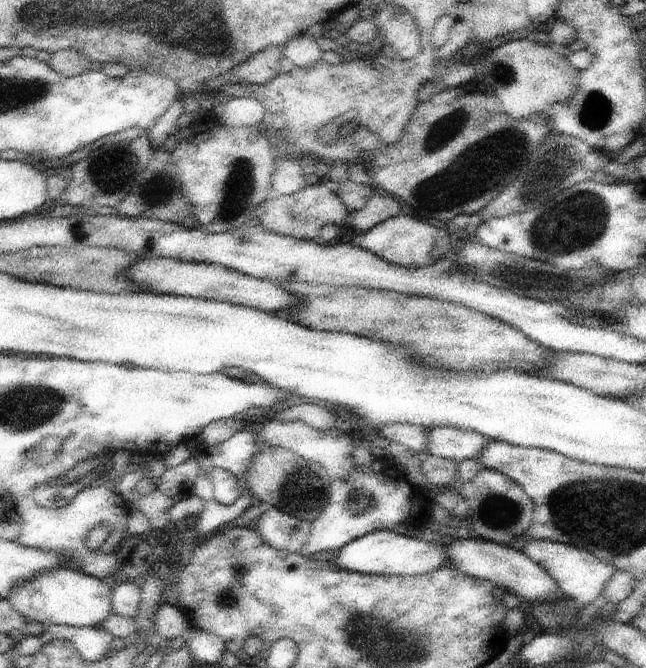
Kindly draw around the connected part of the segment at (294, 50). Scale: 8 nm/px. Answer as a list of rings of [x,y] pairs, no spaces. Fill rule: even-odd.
[[[300,34],[285,45],[284,57],[293,63],[296,69],[315,71],[323,59],[323,51],[318,47],[316,38],[310,34]]]

